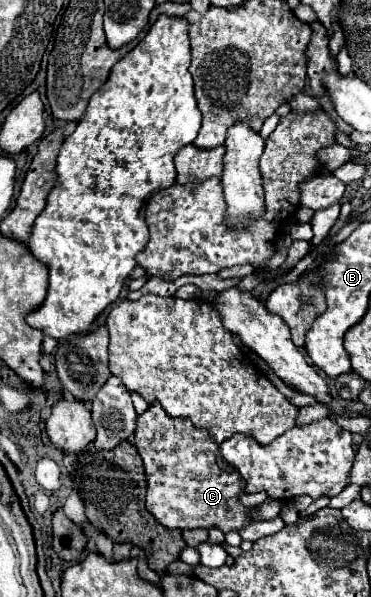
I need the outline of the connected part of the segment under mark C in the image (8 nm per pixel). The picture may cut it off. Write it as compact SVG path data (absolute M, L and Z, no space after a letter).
M153 404L137 418L133 444L145 464L145 508L163 526L179 530L219 528L227 534L231 530L241 530L251 522L247 518L247 512L251 510L237 500L237 496L243 494L245 482L237 472L223 472L217 466L219 446L209 438L209 432L195 430L189 420L173 420L159 404Z

